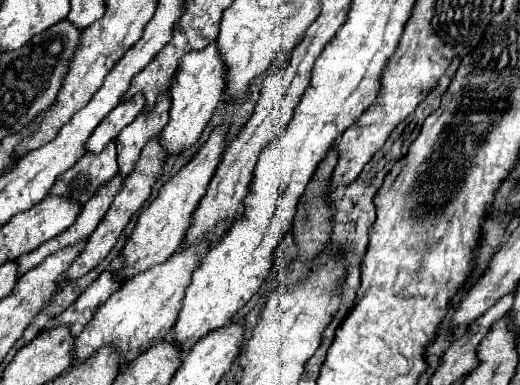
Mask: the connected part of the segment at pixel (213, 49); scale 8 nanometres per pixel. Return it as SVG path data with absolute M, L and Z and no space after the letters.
M213 42L203 50L187 52L179 62L179 70L175 74L173 88L169 88L169 90L171 90L173 102L171 102L171 110L169 110L169 122L161 132L161 144L169 156L175 156L181 150L189 148L193 142L197 142L197 138L201 136L209 118L213 116L213 110L223 100L225 64L221 64L221 52L217 52L217 44Z

